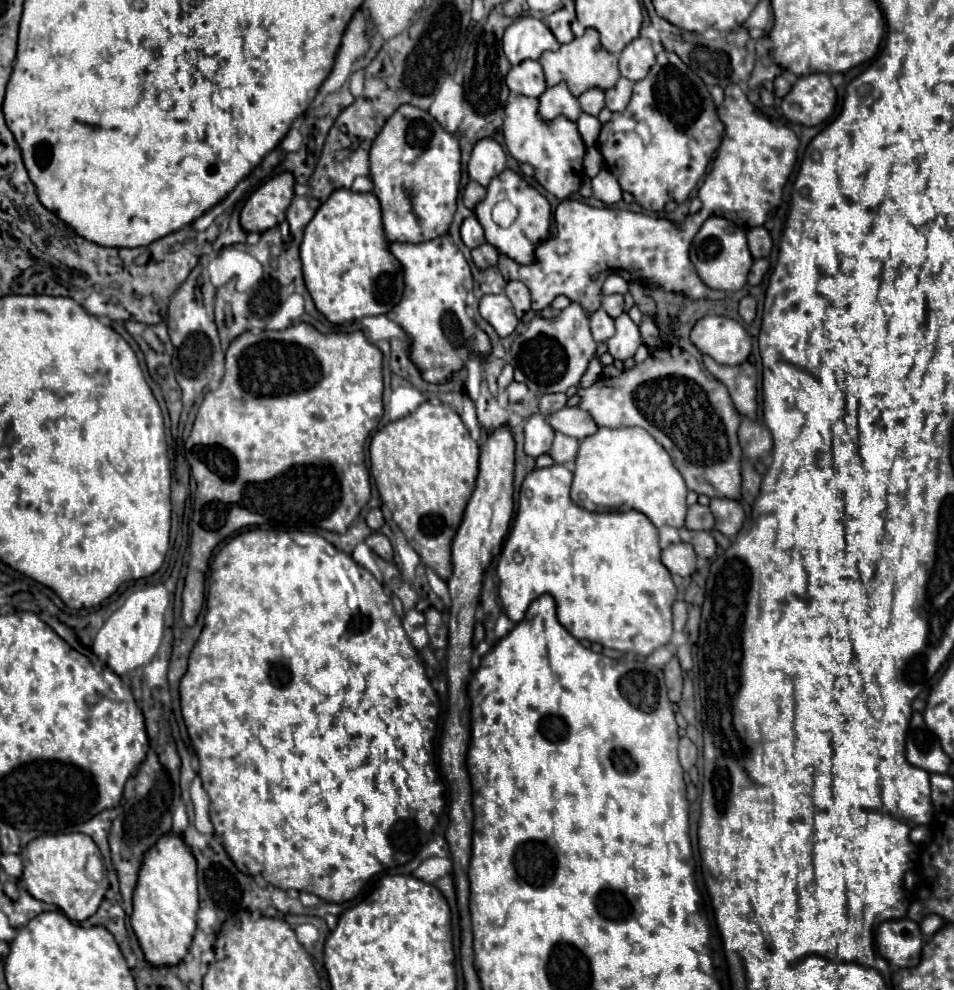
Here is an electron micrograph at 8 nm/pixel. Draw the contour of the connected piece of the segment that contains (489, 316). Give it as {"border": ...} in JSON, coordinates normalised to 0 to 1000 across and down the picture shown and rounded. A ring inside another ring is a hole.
{"border":[[[529,297],[506,299],[502,305],[502,315],[504,315],[504,320],[519,331],[519,335],[525,341],[534,339],[544,327],[544,323],[538,315],[538,309]]]}

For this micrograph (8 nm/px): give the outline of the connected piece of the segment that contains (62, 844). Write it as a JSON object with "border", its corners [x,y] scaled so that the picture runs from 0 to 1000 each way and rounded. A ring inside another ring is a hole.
{"border":[[[83,840],[64,841],[64,842],[46,842],[32,848],[24,861],[24,891],[28,895],[28,901],[45,911],[62,915],[70,927],[79,931],[87,931],[93,925],[97,925],[114,897],[112,887],[108,891],[97,891],[89,883],[89,871],[91,865],[100,863],[104,865],[102,853],[92,844]]]}

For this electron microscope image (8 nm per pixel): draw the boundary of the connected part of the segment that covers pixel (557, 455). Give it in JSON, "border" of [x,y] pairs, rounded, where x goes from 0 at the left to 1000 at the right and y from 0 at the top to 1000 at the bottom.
{"border":[[[582,436],[582,444],[580,444],[580,448],[578,448],[575,461],[578,461],[584,469],[603,465],[603,463],[605,463],[605,457],[607,457],[607,444],[605,444],[605,442],[599,442],[599,440],[592,440],[592,438],[588,438],[588,436]]]}

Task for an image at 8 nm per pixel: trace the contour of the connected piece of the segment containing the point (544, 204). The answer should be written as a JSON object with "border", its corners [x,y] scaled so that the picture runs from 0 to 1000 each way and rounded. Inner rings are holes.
{"border":[[[527,172],[519,182],[515,182],[515,186],[510,188],[508,202],[504,202],[498,208],[498,218],[502,220],[502,224],[508,232],[510,244],[517,246],[525,257],[534,259],[536,263],[540,263],[544,267],[559,267],[563,248],[578,238],[578,206],[575,206],[575,202],[565,192],[561,192],[557,186],[552,186],[538,172]],[[523,202],[534,202],[534,208],[536,210],[539,208],[543,213],[541,222],[531,230],[525,230],[515,222],[515,210]]]}

